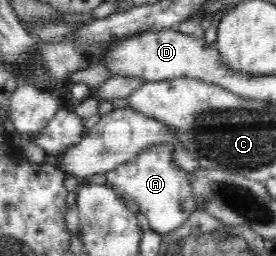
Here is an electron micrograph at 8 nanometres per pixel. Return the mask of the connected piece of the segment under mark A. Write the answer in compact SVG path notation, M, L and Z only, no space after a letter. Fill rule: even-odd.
M161 144L143 150L105 173L110 184L124 197L135 200L139 205L139 215L145 217L150 230L165 234L180 227L195 210L203 210L197 205L192 186L189 184L189 173L173 164L172 154L176 146Z

